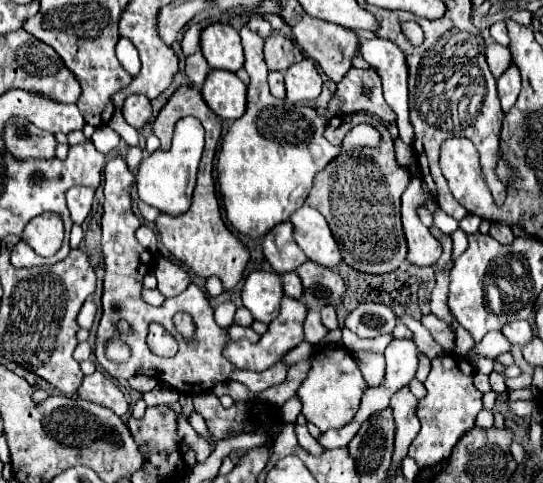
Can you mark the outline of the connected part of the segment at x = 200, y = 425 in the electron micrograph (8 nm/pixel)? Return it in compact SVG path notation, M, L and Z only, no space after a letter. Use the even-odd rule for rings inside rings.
M193 412L188 419L190 425L192 425L194 431L198 433L198 435L202 435L208 443L210 443L210 447L214 449L214 443L212 443L212 435L208 435L208 429L206 429L206 423L203 417L197 412Z

